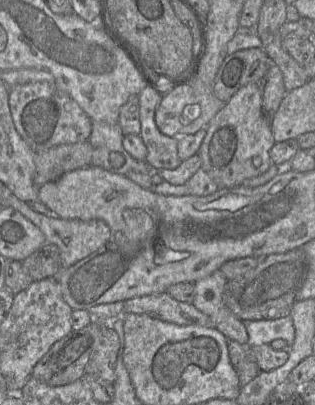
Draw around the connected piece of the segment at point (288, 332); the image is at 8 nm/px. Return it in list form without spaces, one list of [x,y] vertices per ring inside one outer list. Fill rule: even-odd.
[[[290,316],[273,320],[243,321],[249,336],[248,346],[270,344],[276,339],[285,340],[291,347],[295,339],[295,327]]]

